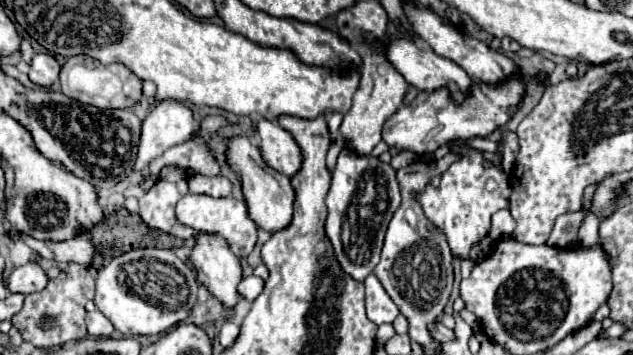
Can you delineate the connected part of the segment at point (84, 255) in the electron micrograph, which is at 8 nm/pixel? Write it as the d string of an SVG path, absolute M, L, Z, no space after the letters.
M20 235L36 253L40 253L44 259L52 259L56 263L84 263L84 265L92 265L94 257L96 257L96 247L92 243L90 235L76 235L76 239L64 241L64 243L48 243L48 241L38 241L32 239L28 235Z

